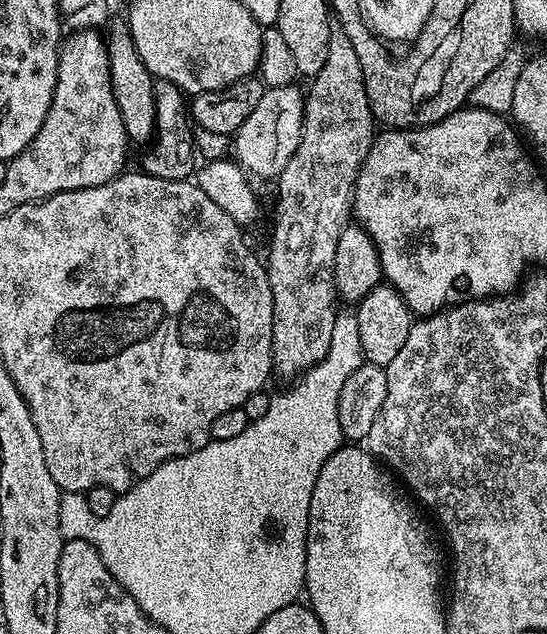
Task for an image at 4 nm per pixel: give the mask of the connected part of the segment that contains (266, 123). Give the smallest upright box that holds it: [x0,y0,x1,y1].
[232,86,304,178]

